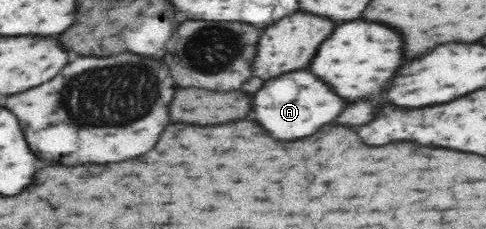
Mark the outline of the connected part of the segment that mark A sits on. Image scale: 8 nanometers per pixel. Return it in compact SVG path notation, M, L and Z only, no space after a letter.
M308 70L268 80L254 98L254 114L258 116L258 122L278 140L300 140L300 136L312 136L316 128L336 120L340 108L344 108L344 98L336 96L328 84L320 84L320 80L316 80Z

